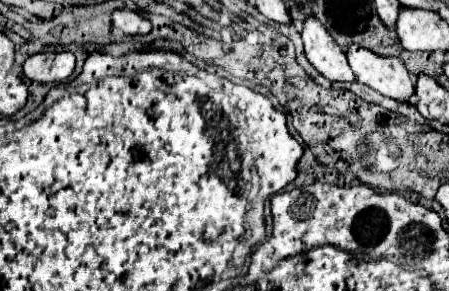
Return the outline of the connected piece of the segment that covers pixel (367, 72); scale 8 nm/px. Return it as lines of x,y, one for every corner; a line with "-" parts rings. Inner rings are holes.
358,44
350,46
346,54
358,82
396,102
410,102
416,82
400,58
382,58

